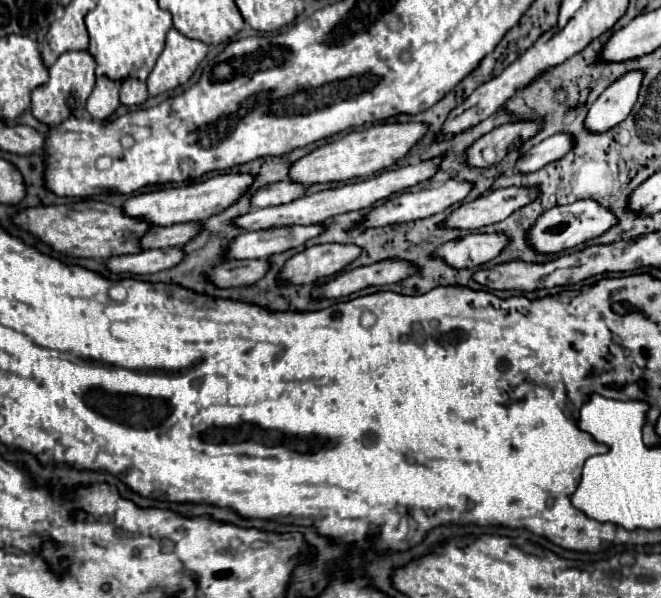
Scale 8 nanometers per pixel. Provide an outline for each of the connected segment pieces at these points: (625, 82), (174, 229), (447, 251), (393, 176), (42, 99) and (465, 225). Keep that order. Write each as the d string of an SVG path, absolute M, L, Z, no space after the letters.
M629 71L621 79L613 81L591 105L585 119L585 127L589 131L601 133L621 123L631 113L637 101L643 77L645 77L643 71Z
M201 221L193 223L181 223L181 225L169 225L169 227L159 227L153 225L149 229L149 235L141 239L143 249L165 249L165 247L183 247L201 231Z
M469 233L461 239L449 241L437 249L437 255L451 267L479 267L491 259L495 259L509 239L497 233Z
M433 157L433 159L425 159L419 161L415 165L399 165L397 169L391 171L383 171L375 177L369 177L365 181L357 181L357 183L345 183L343 187L333 187L333 189L325 189L313 195L305 195L299 197L287 205L277 205L277 207L265 207L265 209L253 209L247 215L241 215L235 219L235 223L239 227L243 227L245 231L257 231L257 229L271 229L271 227L283 227L283 225L309 225L309 223L323 223L325 219L331 219L335 215L347 213L347 211L359 211L365 207L375 205L381 199L389 199L391 195L395 195L397 191L403 191L407 187L419 185L423 181L433 179L433 175L441 169L441 159L443 157Z
M87 51L63 53L53 67L49 67L49 81L37 87L31 95L31 113L47 127L57 127L69 117L85 119L85 101L95 87L95 59Z
M507 187L495 189L471 203L457 207L447 219L445 225L457 229L479 229L497 221L507 219L513 211L529 205L537 199L539 191L535 187Z

